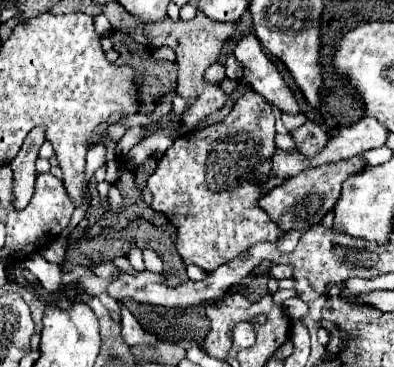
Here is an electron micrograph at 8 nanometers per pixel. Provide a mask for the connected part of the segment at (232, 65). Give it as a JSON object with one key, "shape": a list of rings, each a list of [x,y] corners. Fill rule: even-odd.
{"shape":[[[228,56],[226,58],[226,76],[230,78],[230,80],[236,80],[236,82],[240,82],[242,80],[242,66],[238,64],[238,60],[234,58],[234,56]]]}

